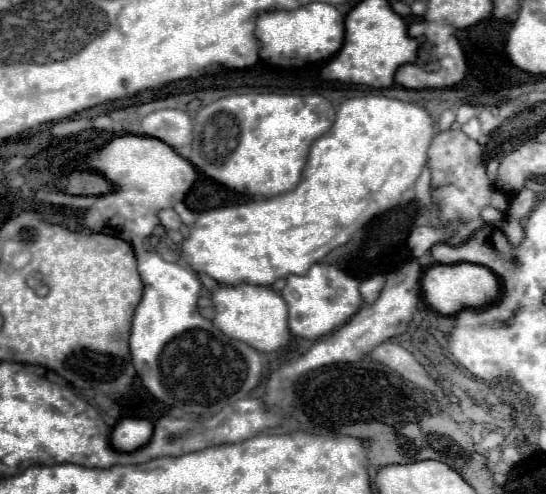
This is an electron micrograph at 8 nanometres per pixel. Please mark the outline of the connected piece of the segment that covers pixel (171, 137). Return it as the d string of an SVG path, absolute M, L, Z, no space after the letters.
M163 109L163 111L149 113L141 121L141 129L143 129L143 135L157 137L169 143L173 149L189 145L193 139L191 117L179 109Z

